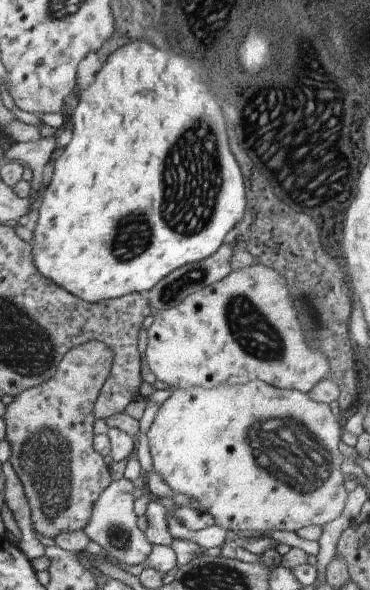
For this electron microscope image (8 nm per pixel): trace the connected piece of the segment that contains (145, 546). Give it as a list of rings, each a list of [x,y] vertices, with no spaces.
[[[123,477],[120,480],[112,481],[106,490],[100,492],[98,500],[92,506],[92,516],[86,528],[82,528],[84,534],[90,540],[94,540],[108,551],[118,562],[126,566],[138,566],[144,562],[144,558],[150,556],[153,544],[146,538],[145,532],[138,528],[138,517],[134,512],[134,485],[132,481]]]

